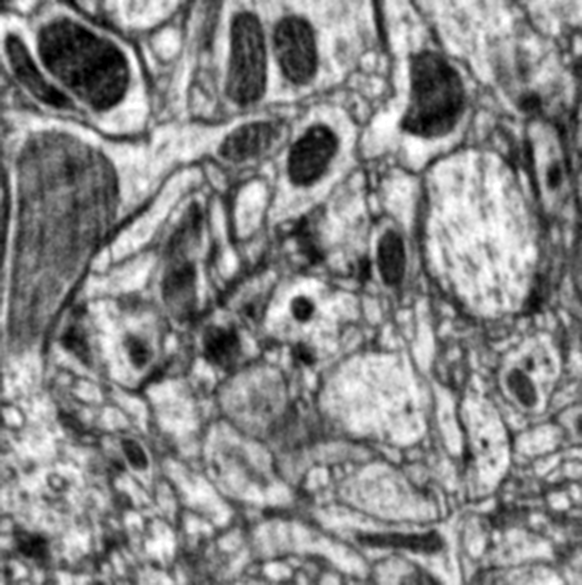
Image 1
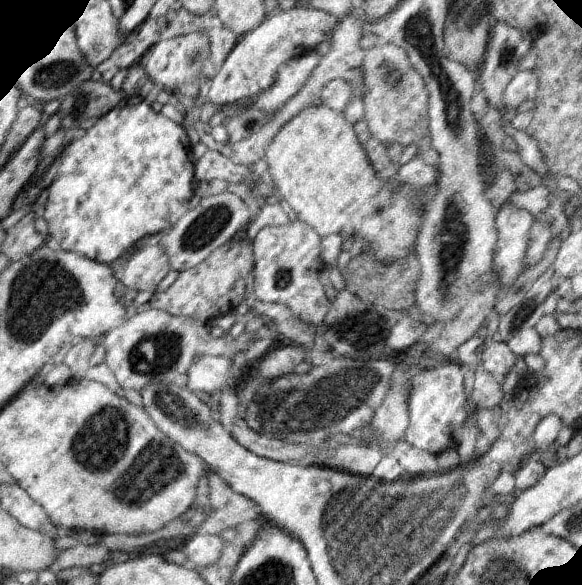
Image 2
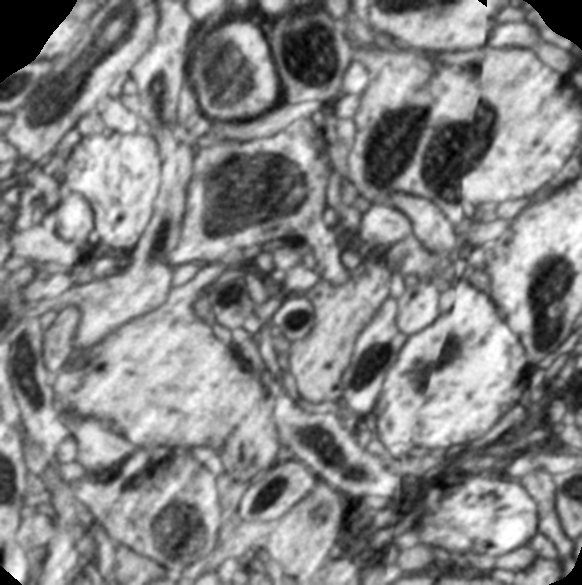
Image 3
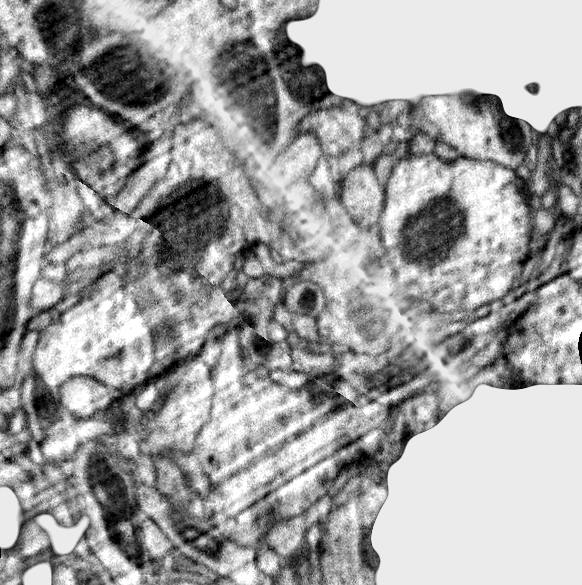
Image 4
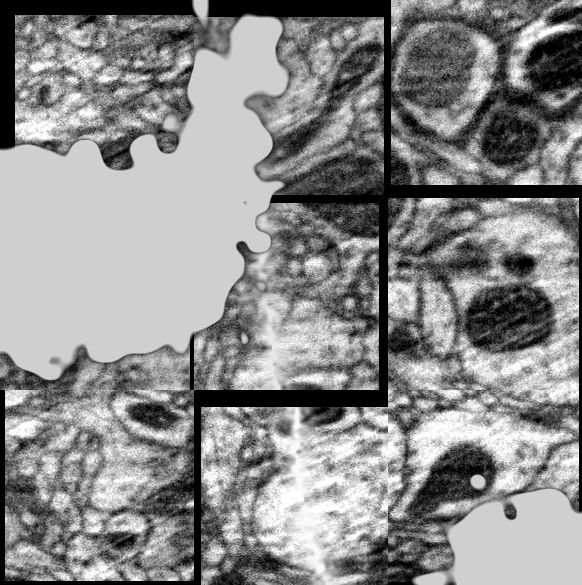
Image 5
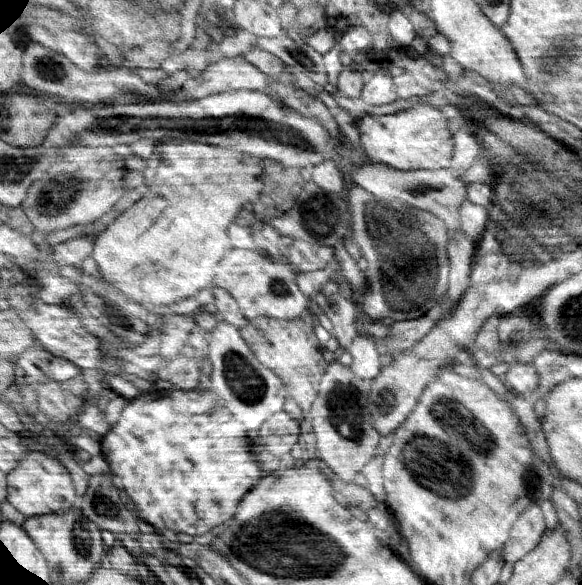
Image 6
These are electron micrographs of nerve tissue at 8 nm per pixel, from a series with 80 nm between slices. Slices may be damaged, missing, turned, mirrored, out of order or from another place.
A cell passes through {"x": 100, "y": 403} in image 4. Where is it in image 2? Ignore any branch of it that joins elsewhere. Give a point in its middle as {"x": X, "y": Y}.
{"x": 487, "y": 393}

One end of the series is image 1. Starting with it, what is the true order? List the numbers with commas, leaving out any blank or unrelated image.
1, 2, 6, 5, 3, 4

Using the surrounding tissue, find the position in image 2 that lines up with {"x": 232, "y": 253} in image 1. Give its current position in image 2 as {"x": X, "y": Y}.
{"x": 265, "y": 364}

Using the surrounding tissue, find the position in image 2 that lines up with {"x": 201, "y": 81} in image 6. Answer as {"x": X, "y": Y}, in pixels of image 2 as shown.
{"x": 507, "y": 193}

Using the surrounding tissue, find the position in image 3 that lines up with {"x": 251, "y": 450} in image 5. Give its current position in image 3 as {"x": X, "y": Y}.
{"x": 345, "y": 426}

